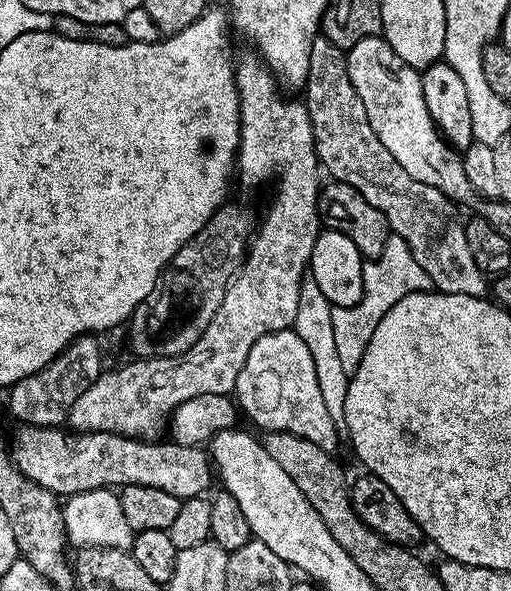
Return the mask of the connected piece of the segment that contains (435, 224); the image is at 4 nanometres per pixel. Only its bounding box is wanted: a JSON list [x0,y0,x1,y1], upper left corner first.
[304,36,488,298]

